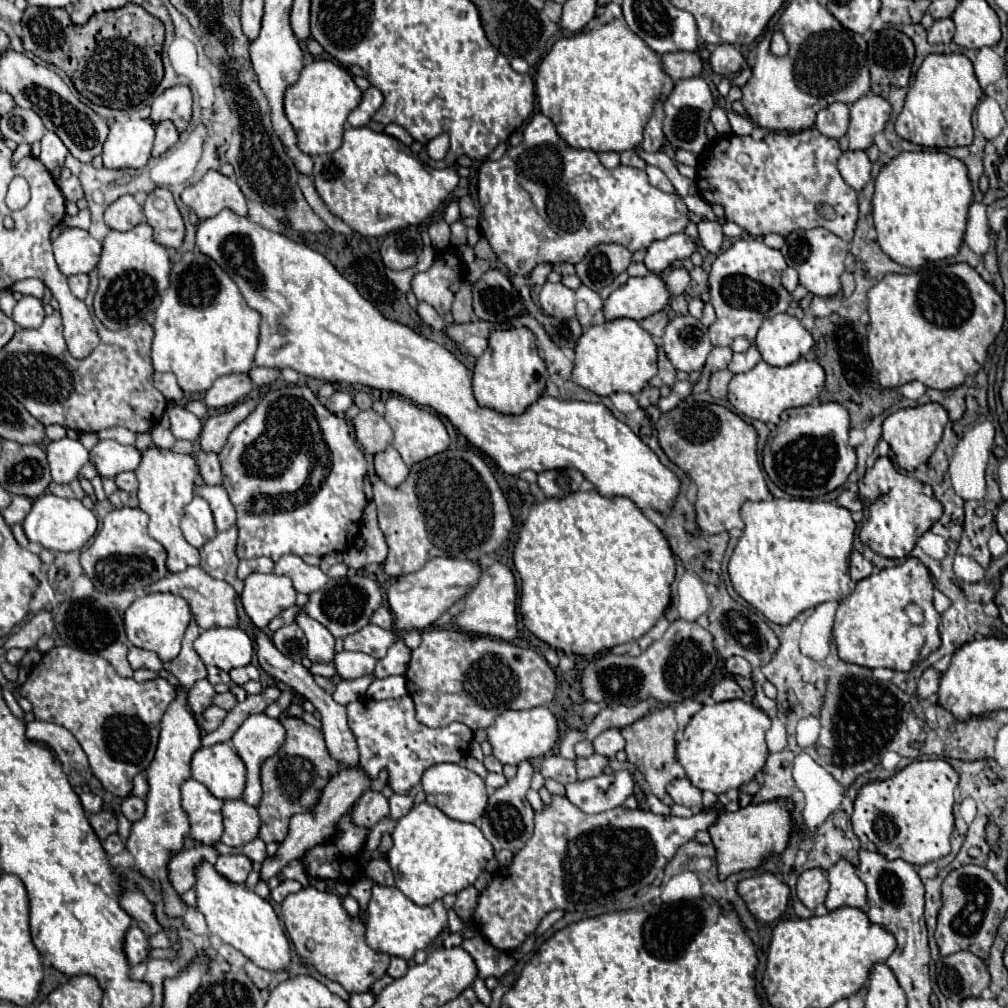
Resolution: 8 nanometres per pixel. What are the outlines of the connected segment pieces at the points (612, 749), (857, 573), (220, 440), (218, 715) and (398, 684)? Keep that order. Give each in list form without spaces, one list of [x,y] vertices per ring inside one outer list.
[[[608,729],[594,739],[594,749],[604,757],[614,757],[618,751],[624,749],[624,737],[618,729]]]
[[[852,551],[852,557],[850,557],[850,577],[854,581],[860,581],[864,577],[872,575],[872,563],[866,561],[858,551]]]
[[[248,399],[248,401],[238,403],[238,405],[232,407],[230,411],[212,415],[212,417],[204,423],[204,429],[202,429],[202,433],[200,433],[200,445],[202,445],[202,449],[204,449],[204,451],[214,451],[214,453],[218,453],[218,451],[226,445],[226,439],[228,439],[230,431],[232,431],[240,421],[244,421],[254,409],[256,409],[256,401],[254,401],[254,399]]]
[[[216,705],[208,707],[208,709],[204,711],[204,715],[202,715],[202,729],[204,729],[206,733],[214,731],[214,729],[224,721],[224,717],[226,717],[226,711],[224,711],[224,709],[220,709],[220,707],[216,707]]]
[[[384,677],[384,679],[374,679],[372,685],[368,687],[368,697],[370,699],[398,699],[406,689],[406,679],[404,677]]]

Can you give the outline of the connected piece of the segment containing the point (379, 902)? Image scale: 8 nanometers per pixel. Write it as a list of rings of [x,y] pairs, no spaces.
[[[376,885],[372,887],[372,899],[368,905],[368,921],[366,921],[366,943],[378,951],[378,953],[388,953],[390,957],[402,957],[402,959],[412,959],[418,949],[428,949],[432,941],[446,929],[448,925],[448,915],[442,905],[442,901],[434,901],[432,905],[420,907],[412,903],[400,889],[392,887],[382,887]]]

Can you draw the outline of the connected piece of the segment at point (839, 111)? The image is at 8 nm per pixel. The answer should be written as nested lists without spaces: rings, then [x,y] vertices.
[[[832,103],[824,109],[820,109],[816,117],[816,129],[832,139],[840,139],[848,131],[848,105],[846,103]]]

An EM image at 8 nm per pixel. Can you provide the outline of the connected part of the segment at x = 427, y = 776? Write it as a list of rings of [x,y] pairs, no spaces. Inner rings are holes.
[[[440,763],[440,765],[432,765],[430,769],[426,769],[422,775],[422,789],[426,793],[426,803],[438,807],[450,819],[466,821],[466,823],[478,821],[488,801],[484,781],[474,771],[462,765],[456,765],[456,763]]]

